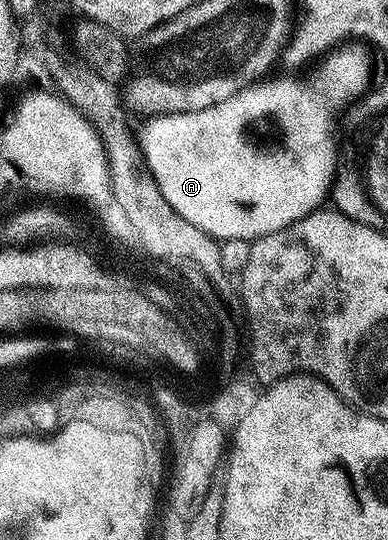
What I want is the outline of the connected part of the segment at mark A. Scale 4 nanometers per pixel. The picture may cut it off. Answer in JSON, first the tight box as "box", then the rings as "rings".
{"box":[139,45,369,241],"rings":[[[337,45],[324,56],[325,60],[321,63],[321,75],[325,78],[325,91],[317,83],[312,83],[309,79],[301,77],[275,77],[276,75],[260,79],[249,87],[239,89],[227,101],[219,101],[219,105],[211,105],[207,109],[198,111],[188,111],[187,113],[175,113],[174,115],[158,115],[150,118],[145,128],[139,131],[139,142],[145,161],[156,168],[157,175],[160,176],[161,188],[167,197],[167,205],[179,213],[191,225],[203,229],[212,239],[226,241],[233,235],[233,231],[253,231],[253,239],[262,239],[270,231],[278,231],[288,224],[299,221],[307,217],[313,211],[322,206],[321,203],[330,198],[335,176],[339,171],[339,147],[337,151],[337,111],[341,111],[357,94],[364,94],[365,87],[369,83],[369,55],[361,47],[345,47],[349,45]]]}

